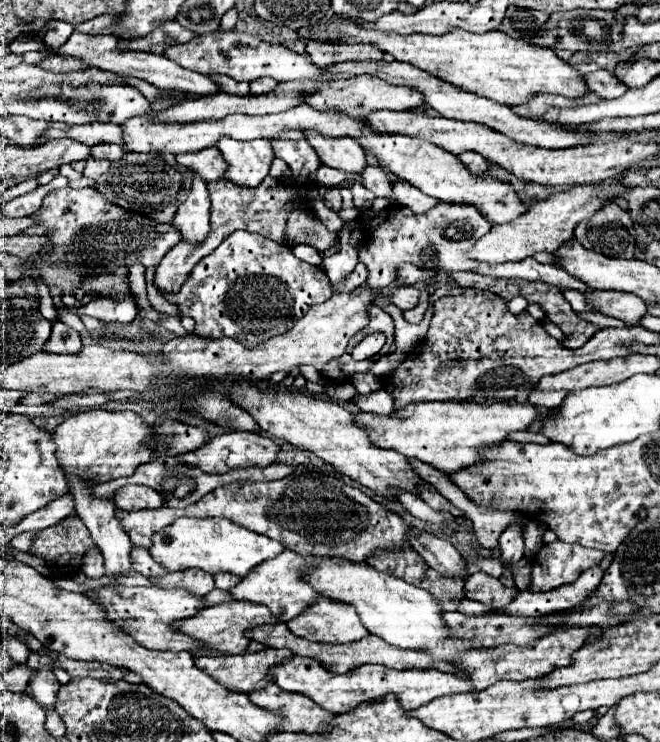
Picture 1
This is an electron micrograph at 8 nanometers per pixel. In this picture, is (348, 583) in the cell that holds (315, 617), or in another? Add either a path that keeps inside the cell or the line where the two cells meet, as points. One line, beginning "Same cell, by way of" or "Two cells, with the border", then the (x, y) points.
Two cells, with the border (323, 597), (339, 601), (339, 603), (352, 605), (357, 610), (361, 623), (370, 631), (370, 634)

